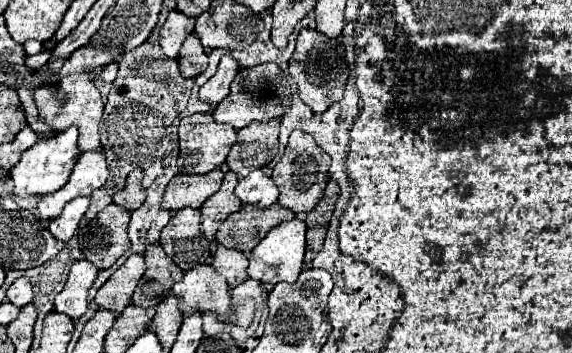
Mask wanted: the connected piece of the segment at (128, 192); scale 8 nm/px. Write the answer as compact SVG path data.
M139 167L133 169L127 177L127 185L123 187L123 191L113 195L113 201L127 211L139 209L145 203L145 189L141 187L141 179L143 179L143 169Z

